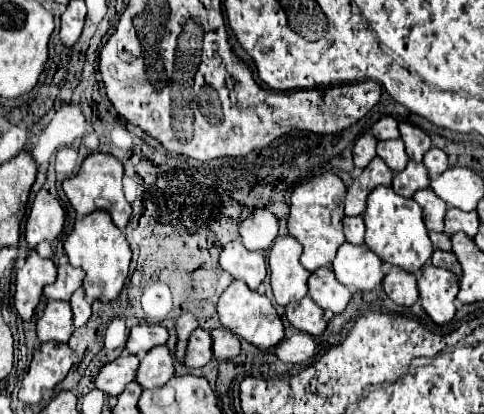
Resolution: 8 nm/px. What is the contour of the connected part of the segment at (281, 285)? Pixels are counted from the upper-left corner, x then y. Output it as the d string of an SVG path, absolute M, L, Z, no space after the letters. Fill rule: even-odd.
M291 235L277 239L269 253L273 295L283 307L307 295L307 279L311 273L299 263L299 257L301 243L297 243Z

